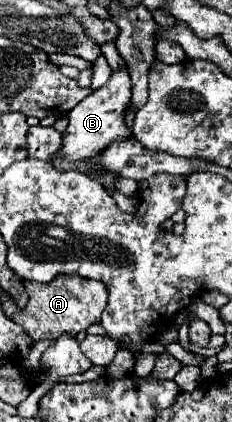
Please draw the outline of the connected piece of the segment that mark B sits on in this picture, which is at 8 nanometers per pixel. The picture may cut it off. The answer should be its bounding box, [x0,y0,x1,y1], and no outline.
[50,69,132,195]

